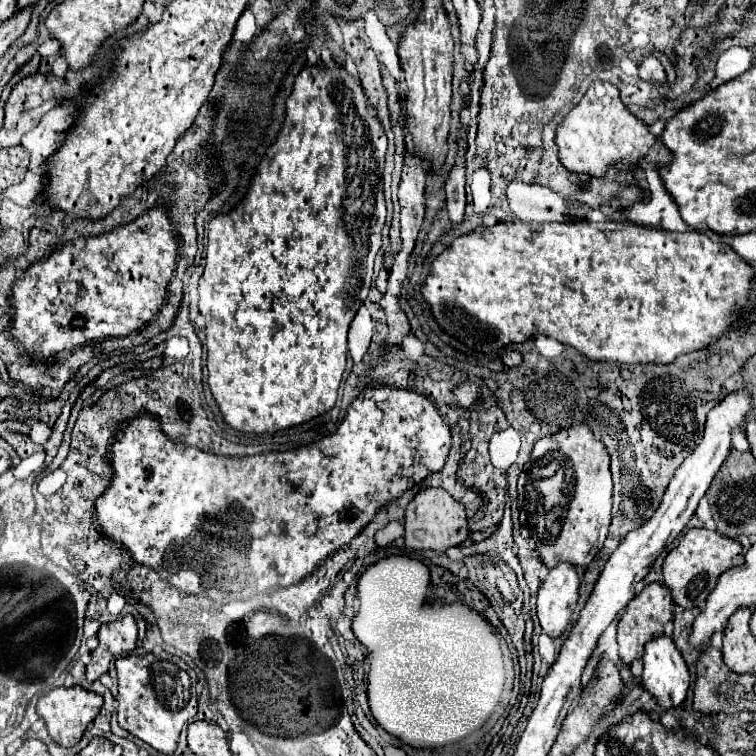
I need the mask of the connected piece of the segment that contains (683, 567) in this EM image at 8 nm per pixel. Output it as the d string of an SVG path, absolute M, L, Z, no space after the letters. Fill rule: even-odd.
M692 528L682 536L680 544L672 548L668 556L664 558L662 578L664 578L664 584L672 592L674 604L682 608L704 608L704 602L714 590L718 576L740 564L744 564L744 550L740 542L728 536L722 536L714 530Z

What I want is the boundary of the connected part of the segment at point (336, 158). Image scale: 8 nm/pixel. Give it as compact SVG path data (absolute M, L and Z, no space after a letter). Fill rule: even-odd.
M334 64L330 70L326 68L304 68L298 76L296 76L296 82L294 82L294 90L286 102L286 122L276 138L276 142L270 146L266 158L260 162L258 166L258 172L250 184L250 190L248 194L244 196L244 200L228 214L220 214L216 216L212 222L210 222L210 230L208 230L208 246L206 246L206 266L204 266L204 274L200 278L200 284L198 284L198 294L200 294L200 314L204 316L206 320L206 348L208 348L208 386L212 390L212 396L220 408L220 414L224 418L224 422L238 430L238 432L254 432L254 434L264 434L264 432L274 432L274 430L282 430L282 428L290 428L290 426L298 426L298 424L304 424L304 422L310 422L312 418L320 416L320 414L326 414L334 402L336 402L336 396L338 396L338 386L340 386L340 380L342 380L342 374L344 374L344 368L346 368L346 336L348 336L348 326L352 322L352 318L356 316L358 308L364 304L366 296L368 296L368 290L370 290L370 284L372 284L372 268L374 268L374 256L378 252L378 248L382 246L382 226L384 226L384 218L386 218L386 204L384 204L384 182L382 182L382 172L384 172L384 154L386 154L386 134L384 134L384 128L380 124L380 120L376 116L370 116L368 110L366 110L366 94L364 90L356 84L356 80L346 72L344 66L338 66Z

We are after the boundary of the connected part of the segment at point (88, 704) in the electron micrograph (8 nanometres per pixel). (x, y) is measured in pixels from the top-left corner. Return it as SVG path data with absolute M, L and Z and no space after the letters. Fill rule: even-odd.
M82 686L54 688L38 700L38 714L46 720L50 736L62 746L76 746L80 742L86 726L98 716L100 708L102 708L102 696L96 692L84 690Z

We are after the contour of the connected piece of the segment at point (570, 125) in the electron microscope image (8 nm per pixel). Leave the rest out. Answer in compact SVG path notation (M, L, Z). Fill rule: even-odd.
M602 80L592 82L582 100L564 116L556 128L554 142L558 146L558 158L564 168L596 178L604 176L608 166L616 166L616 170L628 172L642 156L646 156L646 160L652 164L668 164L672 160L670 150L648 132L646 122L636 118L622 104L618 88Z

